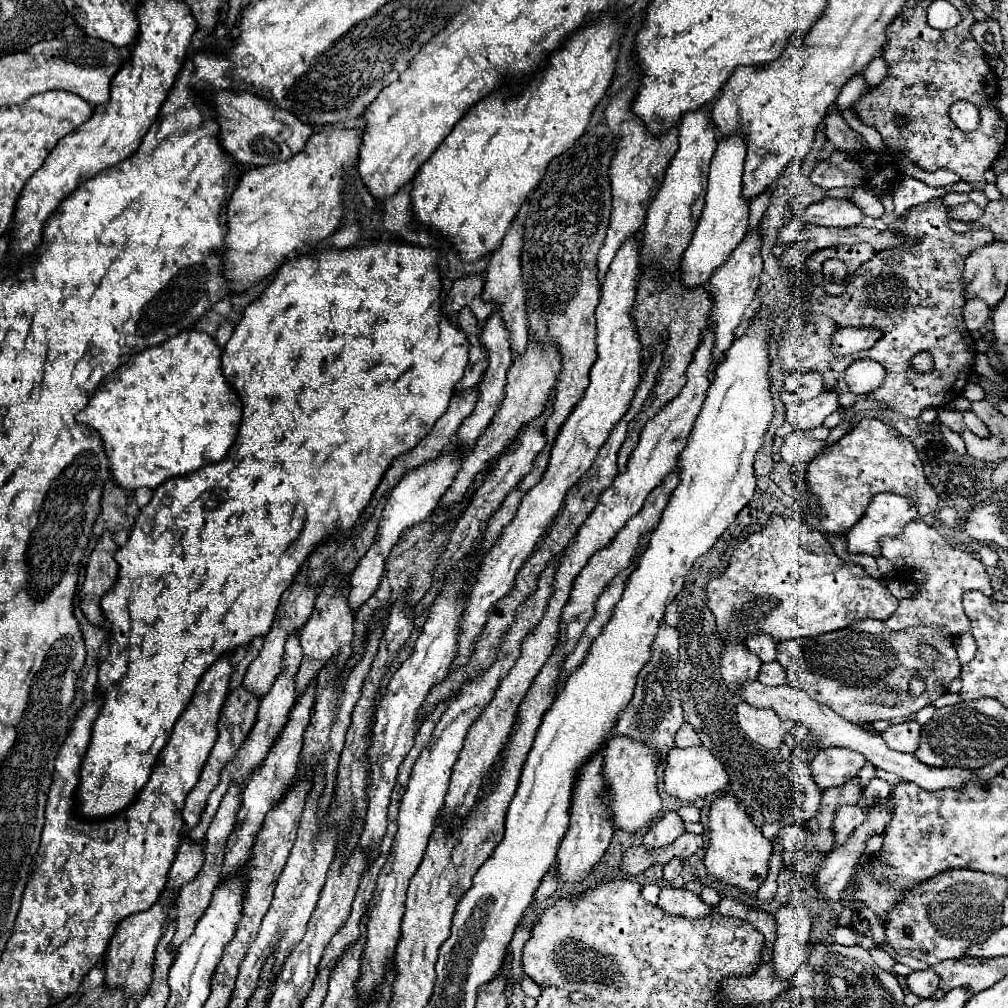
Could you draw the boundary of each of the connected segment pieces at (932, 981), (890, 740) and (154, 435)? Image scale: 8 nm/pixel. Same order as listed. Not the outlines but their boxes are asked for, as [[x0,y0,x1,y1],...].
[[907,968,939,998],[883,720,921,754],[75,330,241,490]]

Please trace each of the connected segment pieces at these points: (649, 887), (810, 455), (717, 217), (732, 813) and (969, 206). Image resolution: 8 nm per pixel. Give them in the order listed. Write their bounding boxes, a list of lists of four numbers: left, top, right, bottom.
[[641,882,661,904],[779,434,827,464],[681,136,749,288],[703,794,773,892],[951,202,983,222]]

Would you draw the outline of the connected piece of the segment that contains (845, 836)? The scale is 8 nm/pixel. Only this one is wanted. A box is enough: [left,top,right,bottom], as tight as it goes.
[835,806,865,844]

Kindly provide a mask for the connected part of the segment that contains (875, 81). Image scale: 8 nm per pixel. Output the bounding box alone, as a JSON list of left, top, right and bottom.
[863,56,887,88]

